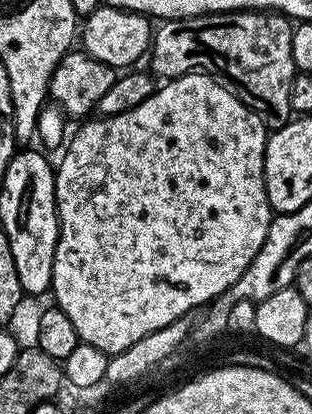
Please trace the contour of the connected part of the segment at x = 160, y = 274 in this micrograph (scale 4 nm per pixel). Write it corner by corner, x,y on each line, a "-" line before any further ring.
183,75
177,79
169,79
157,86
156,92
146,97
142,105
134,105
134,109
117,115
92,118
84,121
89,123
82,124
73,139
71,136
67,140
60,167
58,163
55,168
56,215
60,219
60,236
54,253
51,294
56,295
55,306
63,309
66,317
70,317
80,341
94,345
94,349
102,349
111,357
130,349
130,345
146,337
146,333
154,333
154,329
162,329
175,319
185,318
192,313
188,311
195,307
203,308
224,291
229,291
238,277
242,277
246,265
250,265
254,253
262,249
268,225
274,218
264,188
264,147
268,143
269,132
258,113
250,110
237,95
230,93
230,89
226,89
209,75

